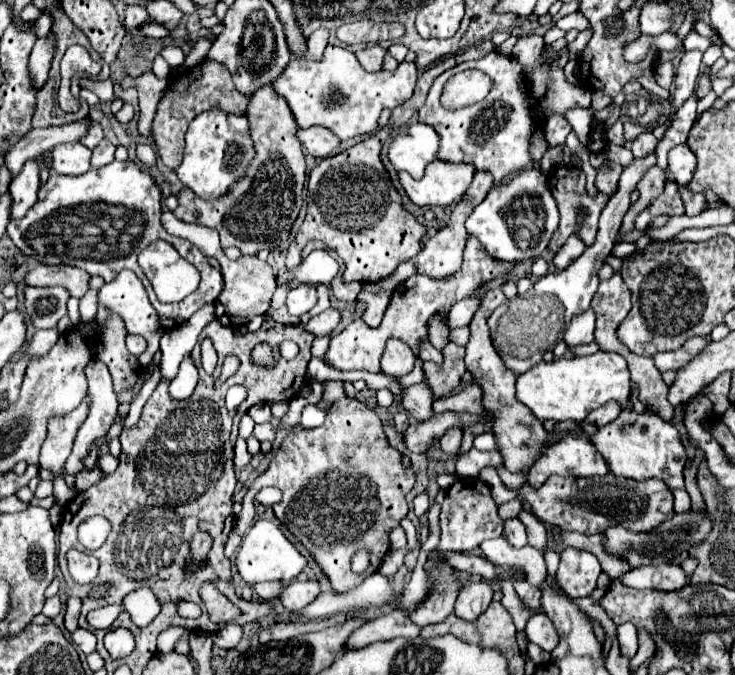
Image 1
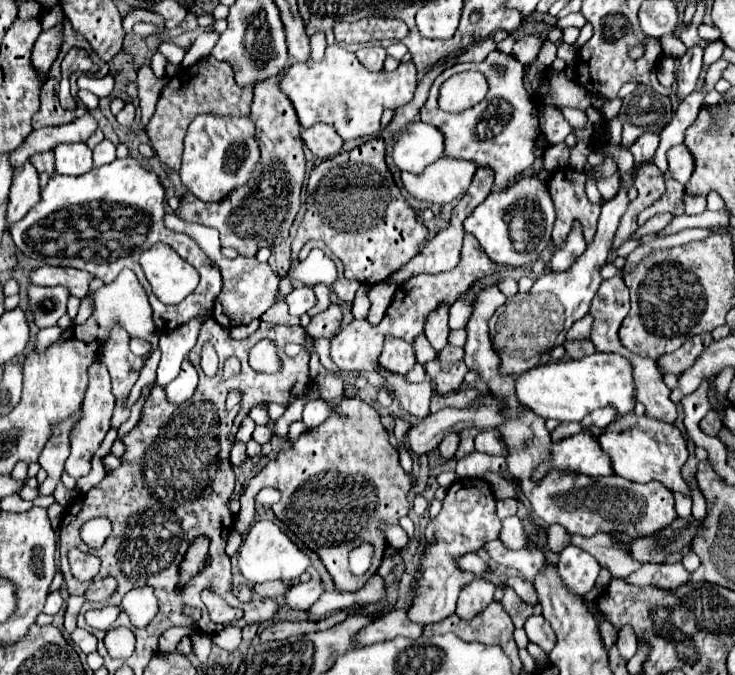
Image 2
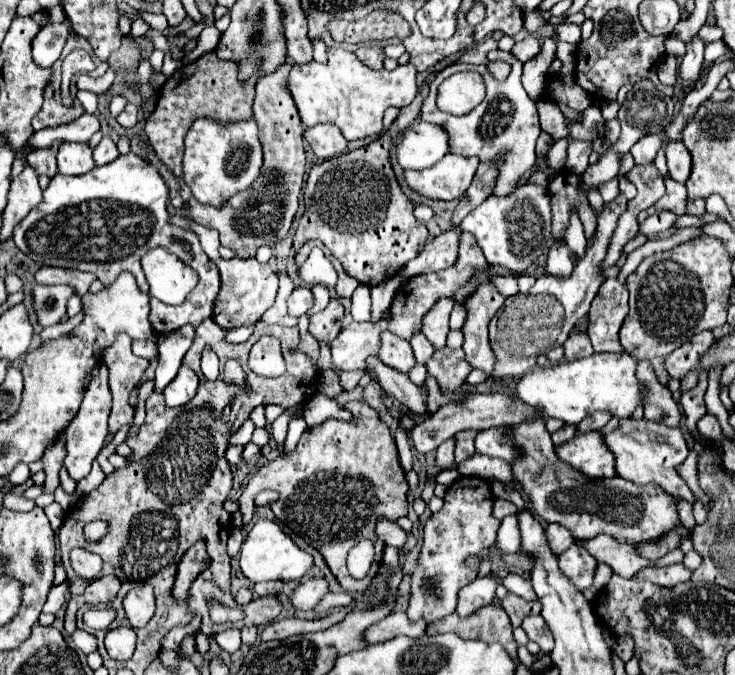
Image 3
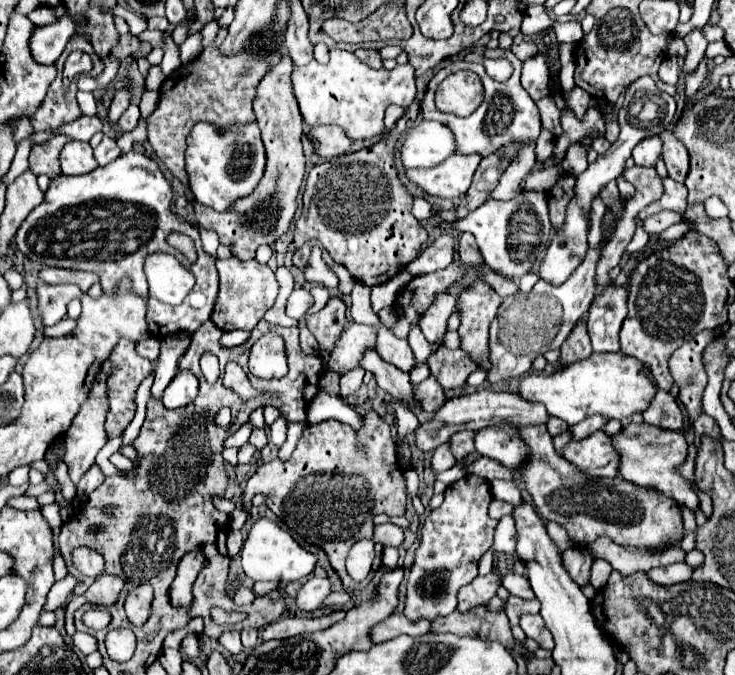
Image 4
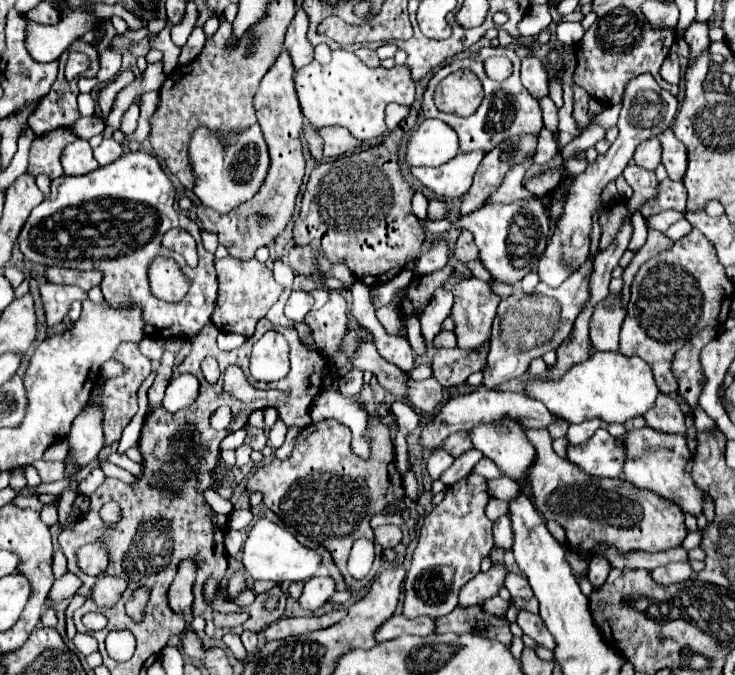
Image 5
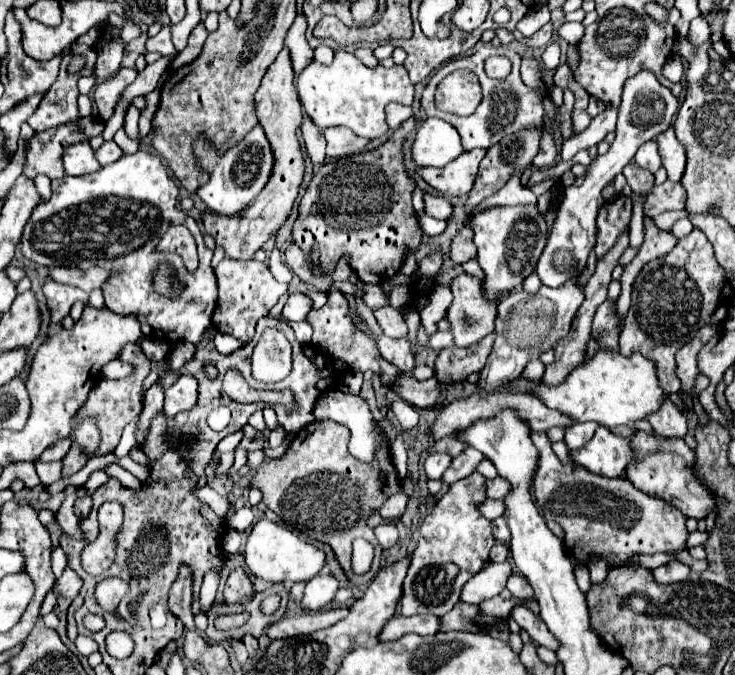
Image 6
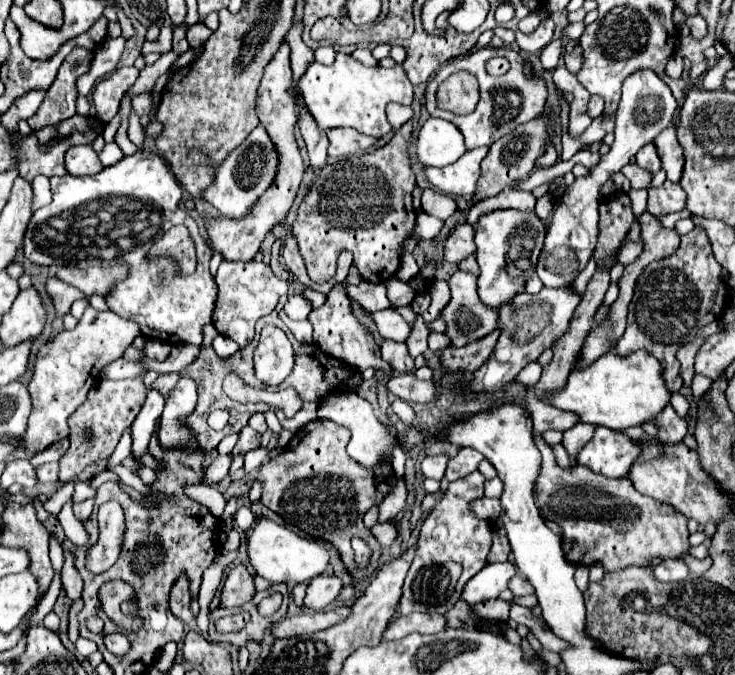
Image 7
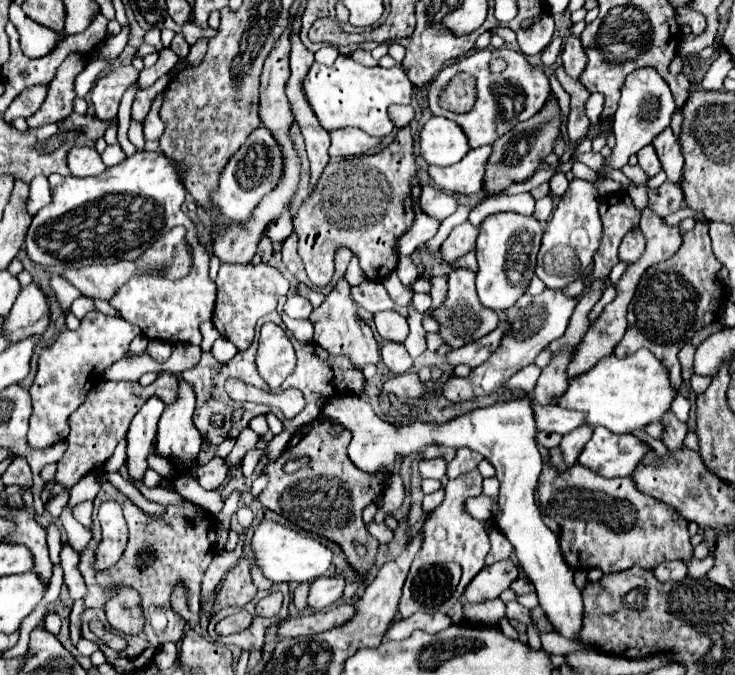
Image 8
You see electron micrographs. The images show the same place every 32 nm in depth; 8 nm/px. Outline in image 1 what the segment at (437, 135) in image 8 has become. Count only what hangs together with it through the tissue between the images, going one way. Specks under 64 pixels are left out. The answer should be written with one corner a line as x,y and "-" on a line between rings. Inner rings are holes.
414,122
396,132
388,146
388,160
396,172
406,170
410,176
420,178
424,168
436,160
436,148
436,132
426,124

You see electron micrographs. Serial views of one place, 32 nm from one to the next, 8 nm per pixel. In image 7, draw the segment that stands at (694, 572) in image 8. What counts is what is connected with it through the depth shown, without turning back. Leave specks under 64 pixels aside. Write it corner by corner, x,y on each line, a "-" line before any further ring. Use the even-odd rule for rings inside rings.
684,554
684,556
682,556
682,560
689,568
689,576
691,580
702,578
704,572
706,572
706,570
708,570
712,565
710,557
700,560
692,557
690,554

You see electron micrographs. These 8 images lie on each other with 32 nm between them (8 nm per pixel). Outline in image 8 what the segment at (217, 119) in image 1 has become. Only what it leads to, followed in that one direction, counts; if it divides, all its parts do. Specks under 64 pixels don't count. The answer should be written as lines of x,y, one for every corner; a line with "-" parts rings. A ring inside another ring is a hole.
258,126
256,132
248,136
248,140
238,148
238,152
232,154
232,158
222,168
218,178
218,188
210,192
210,200
216,208
220,208
226,220
244,222
248,220
248,216
252,216
252,208
256,208
260,196
276,188
276,180
280,180
280,168
282,168
280,146
276,144
276,140
272,140
268,128

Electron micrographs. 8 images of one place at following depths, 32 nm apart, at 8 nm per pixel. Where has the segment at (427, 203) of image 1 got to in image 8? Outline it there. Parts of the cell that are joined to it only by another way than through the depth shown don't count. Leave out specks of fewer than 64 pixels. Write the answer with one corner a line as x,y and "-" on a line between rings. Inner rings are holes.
490,146
470,150
452,166
430,166
428,174
438,188
452,194
478,194
484,180
484,164
490,156

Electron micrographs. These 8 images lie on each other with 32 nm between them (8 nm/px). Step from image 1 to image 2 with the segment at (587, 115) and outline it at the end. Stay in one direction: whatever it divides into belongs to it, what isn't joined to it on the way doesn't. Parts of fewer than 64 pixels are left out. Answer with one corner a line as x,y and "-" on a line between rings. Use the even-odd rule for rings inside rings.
563,108
561,112
573,128
585,128
587,123
585,111
574,108

